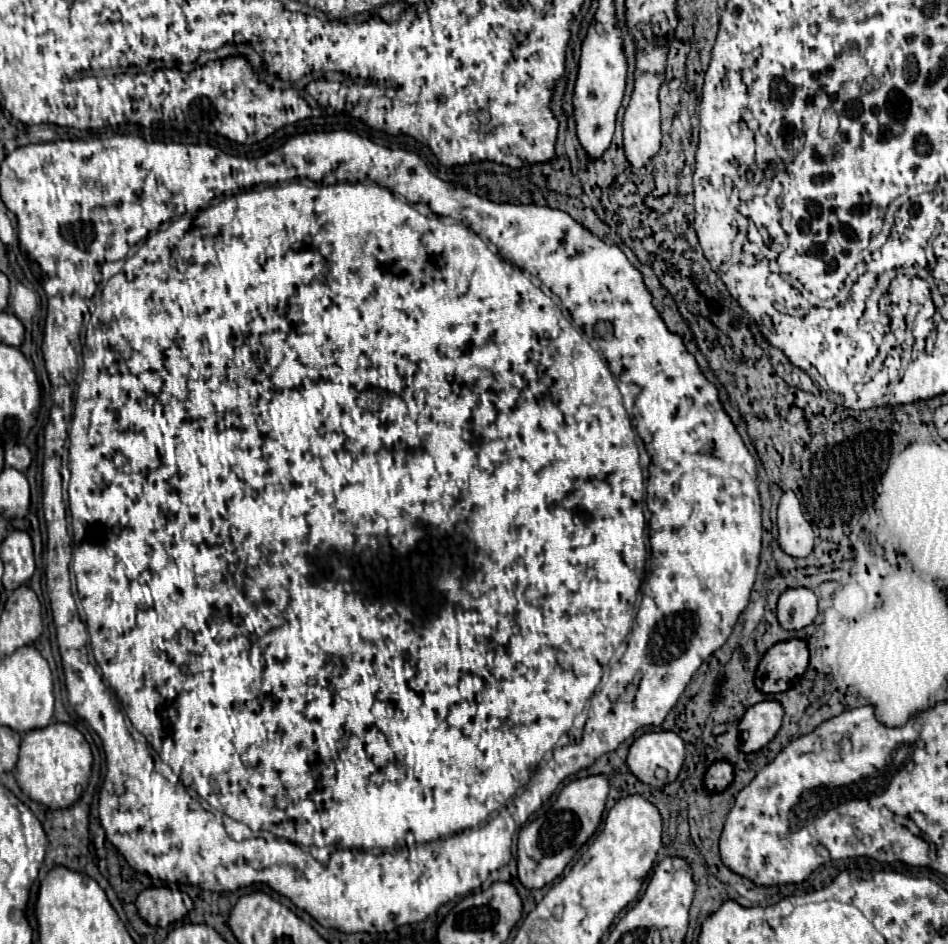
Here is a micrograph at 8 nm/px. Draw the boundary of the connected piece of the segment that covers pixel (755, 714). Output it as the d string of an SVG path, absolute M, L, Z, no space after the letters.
M764 700L750 706L740 722L740 732L744 740L742 750L756 752L762 746L766 746L780 730L782 716L784 716L784 708L776 700Z

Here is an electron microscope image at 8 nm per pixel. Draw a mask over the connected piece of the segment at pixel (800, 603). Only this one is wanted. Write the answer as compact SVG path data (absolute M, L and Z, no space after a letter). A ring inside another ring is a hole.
M808 588L786 590L778 600L776 614L786 630L800 630L814 622L818 614L818 598Z

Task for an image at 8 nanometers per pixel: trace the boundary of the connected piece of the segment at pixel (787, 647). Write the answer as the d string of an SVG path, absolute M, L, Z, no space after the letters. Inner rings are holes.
M792 638L776 642L760 660L756 670L756 686L766 694L788 690L808 666L808 646L804 640Z

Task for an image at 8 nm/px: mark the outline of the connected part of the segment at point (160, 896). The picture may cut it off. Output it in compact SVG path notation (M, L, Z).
M167 885L146 888L136 900L140 916L152 926L168 926L188 915L193 908L191 898L179 888Z

